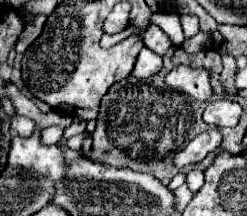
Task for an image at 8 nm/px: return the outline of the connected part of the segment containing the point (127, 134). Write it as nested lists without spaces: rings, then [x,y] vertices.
[[[170,47],[168,53],[164,55],[164,67],[162,67],[160,73],[156,73],[156,75],[152,75],[148,79],[136,79],[136,77],[130,75],[130,77],[118,81],[116,85],[112,85],[108,89],[108,93],[102,97],[102,103],[100,103],[100,113],[98,113],[98,119],[96,119],[96,131],[92,135],[92,151],[88,155],[90,161],[104,163],[104,165],[114,165],[114,167],[130,167],[130,169],[140,171],[140,173],[150,173],[162,185],[168,185],[172,181],[172,177],[178,171],[172,165],[172,157],[190,139],[194,139],[198,133],[208,129],[208,125],[202,121],[202,103],[192,101],[192,99],[182,101],[184,97],[180,95],[180,99],[176,97],[176,103],[168,103],[168,107],[166,107],[166,83],[164,83],[164,77],[166,77],[166,73],[172,71],[172,67],[176,67],[180,63],[200,65],[200,53],[188,55],[188,53],[180,51],[178,47]]]

